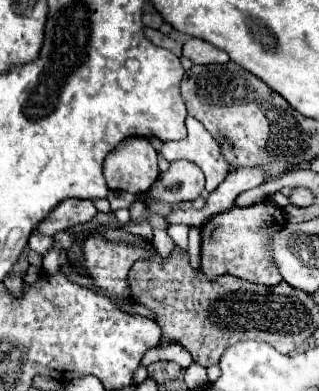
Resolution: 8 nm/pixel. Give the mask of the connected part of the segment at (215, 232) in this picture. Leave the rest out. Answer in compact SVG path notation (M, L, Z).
M262 201L250 207L232 207L212 217L202 227L202 267L200 271L214 281L218 275L234 275L258 285L278 285L282 275L270 259L268 239L284 227L284 213L272 201Z

